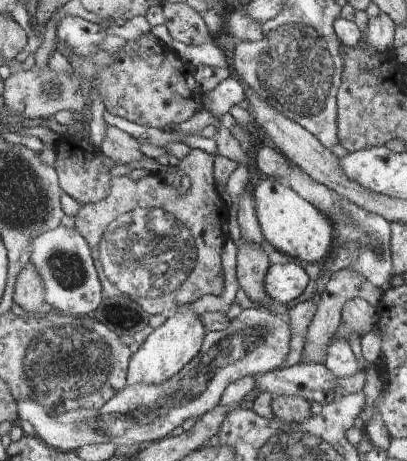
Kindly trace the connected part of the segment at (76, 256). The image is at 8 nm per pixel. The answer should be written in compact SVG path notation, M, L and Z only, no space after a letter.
M61 225L34 238L31 248L29 263L36 268L42 280L46 302L53 309L78 316L102 310L102 302L106 302L107 298L105 286L102 286L101 275L98 275L98 268L94 263L94 252L80 232Z

